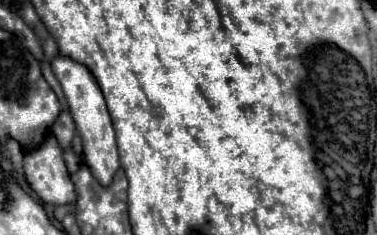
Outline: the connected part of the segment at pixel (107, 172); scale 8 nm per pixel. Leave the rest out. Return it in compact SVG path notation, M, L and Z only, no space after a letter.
M57 56L53 62L53 72L63 88L63 94L67 98L67 104L69 104L69 112L75 120L75 126L81 134L81 140L83 140L83 160L87 164L87 168L93 172L95 180L101 184L101 186L109 186L113 182L113 176L115 172L119 170L119 156L117 156L117 146L115 146L115 132L113 132L113 124L111 124L111 118L109 118L109 112L107 112L107 106L105 106L105 100L103 100L103 94L101 94L101 88L97 86L95 78L91 76L91 72L71 60L71 58L65 58L65 56Z

